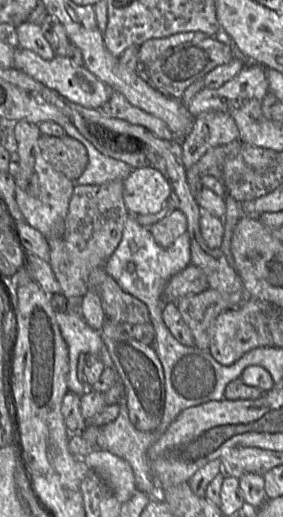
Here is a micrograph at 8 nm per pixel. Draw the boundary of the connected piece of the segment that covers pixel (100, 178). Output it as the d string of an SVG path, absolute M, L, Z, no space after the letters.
M52 121L60 126L65 130L65 134L68 136L71 136L81 142L87 149L88 153L88 164L83 171L83 173L80 175L80 177L75 180L75 185L99 185L104 184L108 181L114 180L114 179L121 179L125 180L130 173L133 171L133 168L129 166L128 164L116 160L114 158L108 157L106 155L103 155L100 153L91 142L89 142L77 129L72 123L64 124L64 126L61 123L58 123L56 121Z

